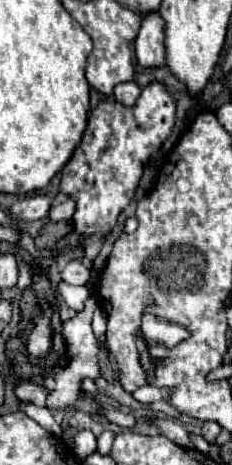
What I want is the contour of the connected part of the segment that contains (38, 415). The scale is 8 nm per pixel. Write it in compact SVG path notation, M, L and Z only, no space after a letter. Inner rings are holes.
M17 400L19 402L19 408L21 412L25 412L29 418L33 418L35 422L39 422L47 432L51 432L53 436L57 436L57 430L61 430L61 426L55 422L53 414L49 412L49 408L41 408L41 406L35 406L33 402L23 402L23 400Z

